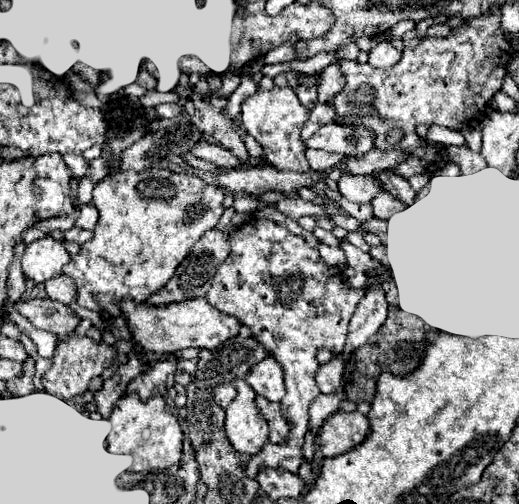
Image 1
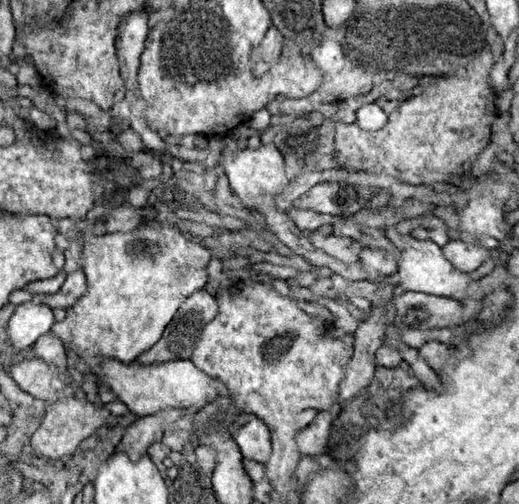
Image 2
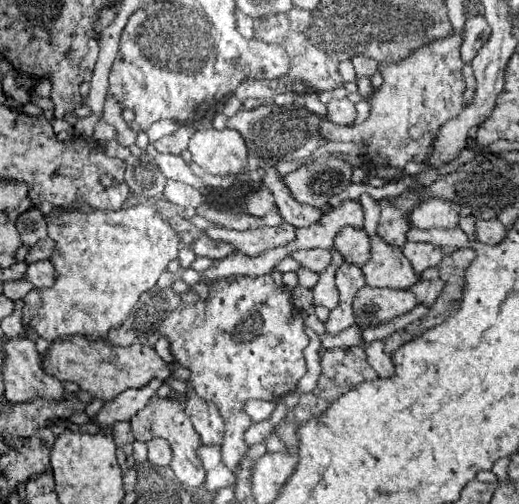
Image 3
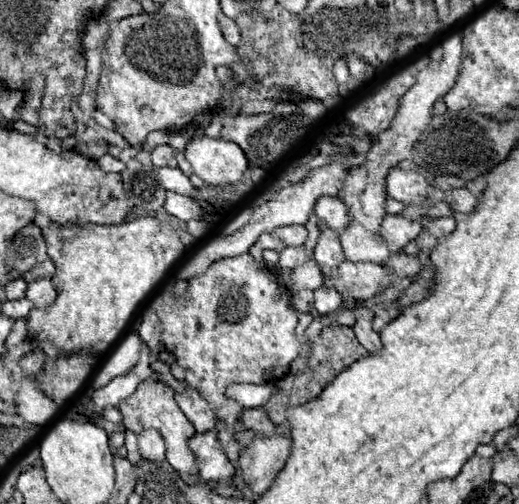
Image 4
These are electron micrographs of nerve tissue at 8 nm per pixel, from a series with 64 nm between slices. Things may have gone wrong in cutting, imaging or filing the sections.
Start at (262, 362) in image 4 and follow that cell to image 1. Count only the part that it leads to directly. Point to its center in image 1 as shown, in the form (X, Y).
(277, 285)

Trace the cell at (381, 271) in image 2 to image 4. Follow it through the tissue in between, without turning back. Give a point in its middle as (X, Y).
(334, 213)

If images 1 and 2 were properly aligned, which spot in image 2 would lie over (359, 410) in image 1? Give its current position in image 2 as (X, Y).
(347, 471)

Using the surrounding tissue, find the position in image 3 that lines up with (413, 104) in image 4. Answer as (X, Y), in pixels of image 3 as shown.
(445, 138)

